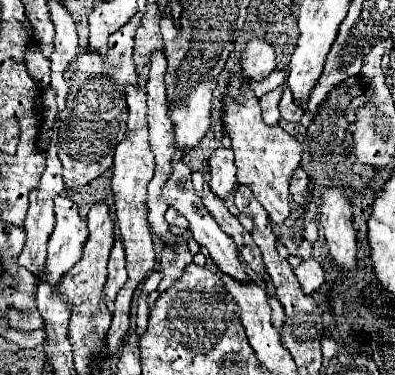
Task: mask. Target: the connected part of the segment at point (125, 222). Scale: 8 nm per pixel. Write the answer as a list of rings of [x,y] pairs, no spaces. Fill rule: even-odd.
[[[127,85],[125,87],[125,97],[127,97],[127,107],[129,107],[129,119],[127,119],[127,133],[125,139],[117,145],[115,149],[115,163],[113,163],[113,193],[115,193],[115,213],[117,213],[117,223],[119,223],[119,233],[121,241],[125,247],[125,257],[127,257],[127,273],[129,279],[121,287],[115,299],[115,309],[113,309],[113,323],[107,333],[107,353],[113,355],[115,351],[121,349],[123,337],[129,331],[129,305],[131,297],[135,293],[135,287],[139,281],[147,277],[147,273],[153,271],[155,267],[155,251],[153,251],[153,241],[147,225],[147,185],[153,179],[155,173],[155,159],[149,149],[149,139],[147,139],[147,103],[145,103],[145,89]]]

